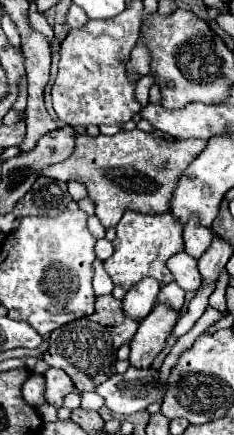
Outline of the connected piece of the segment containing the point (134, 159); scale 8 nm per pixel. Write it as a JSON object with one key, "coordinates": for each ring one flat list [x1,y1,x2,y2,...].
{"coordinates":[[139,129,119,131,113,137,77,135,75,151,71,153,71,157,65,159,65,163,45,167,41,173,47,175,47,177,53,177,57,181,79,181,79,183,83,183,89,191,89,197,95,203,95,215,99,217,101,225,109,229,109,227,115,227,119,223,125,209,151,213,151,215,169,213,173,191,179,183,179,175,185,171,185,167,189,167,189,163,193,163,193,159,205,149,205,145,207,145,205,139,173,139,173,137,169,137,161,131,145,133,145,131,139,131]]}

